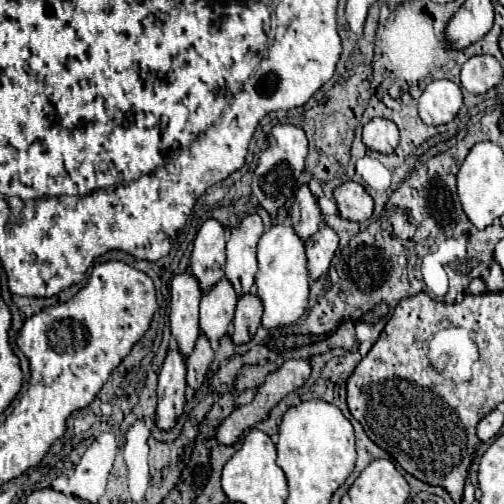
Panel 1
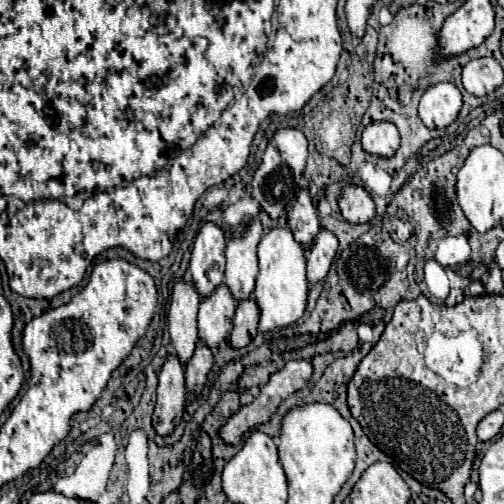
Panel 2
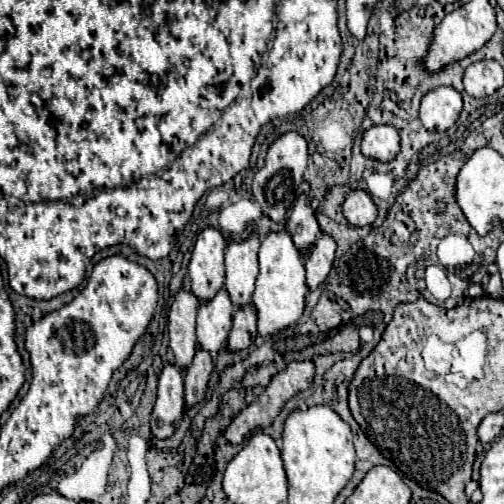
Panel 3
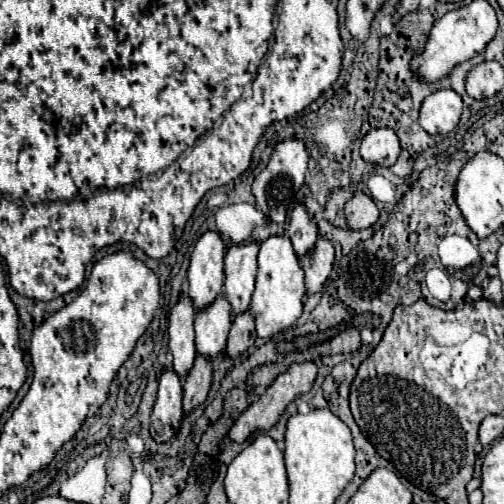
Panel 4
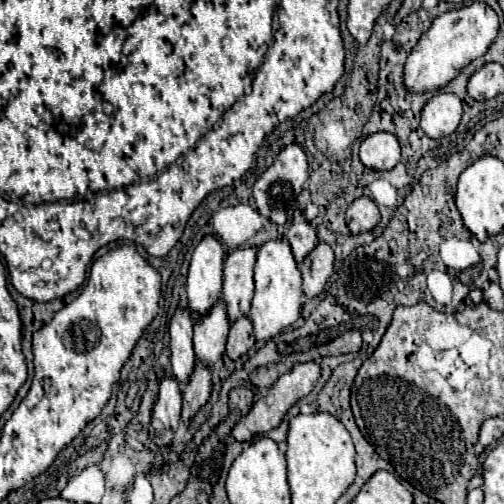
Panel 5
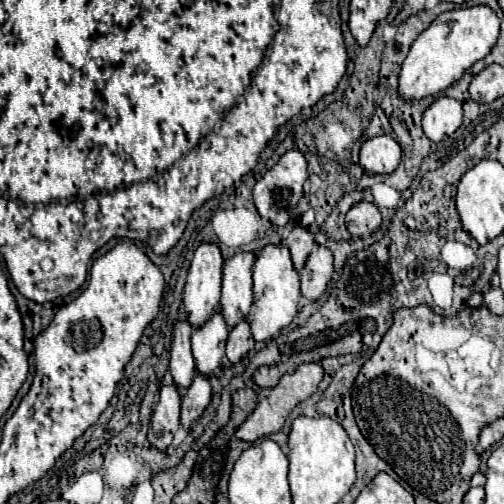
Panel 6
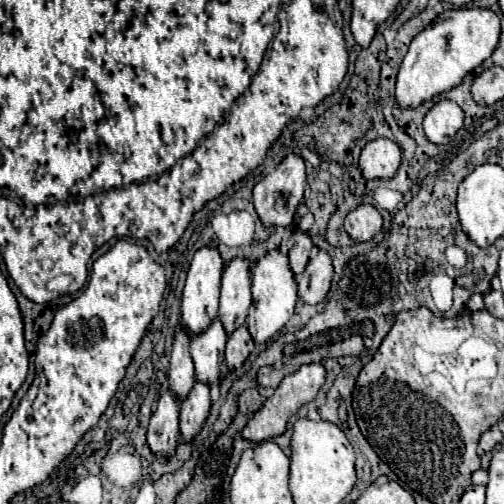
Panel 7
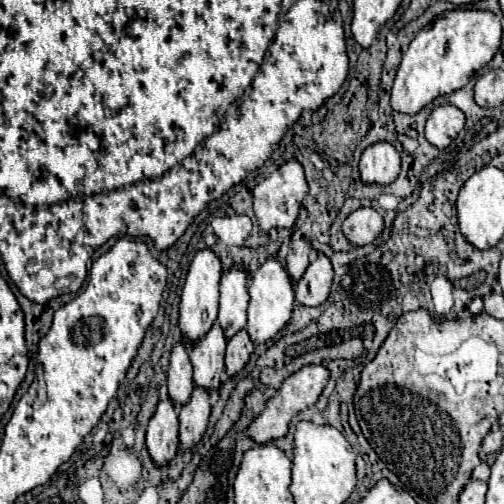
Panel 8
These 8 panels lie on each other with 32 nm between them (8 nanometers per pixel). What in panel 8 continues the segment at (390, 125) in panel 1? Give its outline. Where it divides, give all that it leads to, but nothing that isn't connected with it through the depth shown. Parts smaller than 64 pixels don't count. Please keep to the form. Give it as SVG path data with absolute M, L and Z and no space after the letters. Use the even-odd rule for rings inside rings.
M386 140L370 144L360 158L360 176L364 182L388 184L400 172L400 152Z

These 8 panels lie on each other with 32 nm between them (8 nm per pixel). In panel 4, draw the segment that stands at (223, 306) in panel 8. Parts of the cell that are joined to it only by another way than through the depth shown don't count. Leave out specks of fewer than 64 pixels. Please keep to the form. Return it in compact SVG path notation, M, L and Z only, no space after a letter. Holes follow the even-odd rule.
M250 240L244 244L232 244L226 250L224 294L230 300L234 316L248 310L250 306L256 268L258 268L258 262L256 262L258 246L260 244L256 240Z

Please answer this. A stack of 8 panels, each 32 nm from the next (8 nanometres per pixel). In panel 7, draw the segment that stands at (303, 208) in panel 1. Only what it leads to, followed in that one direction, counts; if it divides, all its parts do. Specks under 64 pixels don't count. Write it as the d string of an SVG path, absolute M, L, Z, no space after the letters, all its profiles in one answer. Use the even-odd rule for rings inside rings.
M294 230L294 232L292 232L292 236L286 240L286 246L288 246L288 256L290 256L292 272L300 274L300 272L306 268L306 264L308 264L310 250L314 248L312 236L310 236L308 232Z

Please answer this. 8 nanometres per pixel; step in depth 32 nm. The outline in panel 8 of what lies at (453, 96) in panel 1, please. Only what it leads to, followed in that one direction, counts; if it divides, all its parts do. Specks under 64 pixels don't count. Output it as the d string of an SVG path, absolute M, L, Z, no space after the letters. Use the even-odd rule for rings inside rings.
M454 104L434 108L426 120L426 138L430 144L444 148L464 128L464 112Z

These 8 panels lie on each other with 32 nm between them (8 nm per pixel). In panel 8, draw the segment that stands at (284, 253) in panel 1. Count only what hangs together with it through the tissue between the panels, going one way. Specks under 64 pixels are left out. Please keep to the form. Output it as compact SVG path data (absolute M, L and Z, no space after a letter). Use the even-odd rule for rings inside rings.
M274 254L266 262L262 262L258 266L258 270L252 274L252 282L250 282L248 290L250 290L250 306L248 306L246 330L254 344L264 344L270 338L274 338L286 326L286 322L292 318L296 292L294 292L294 282L286 270L286 262L280 260L278 254Z

